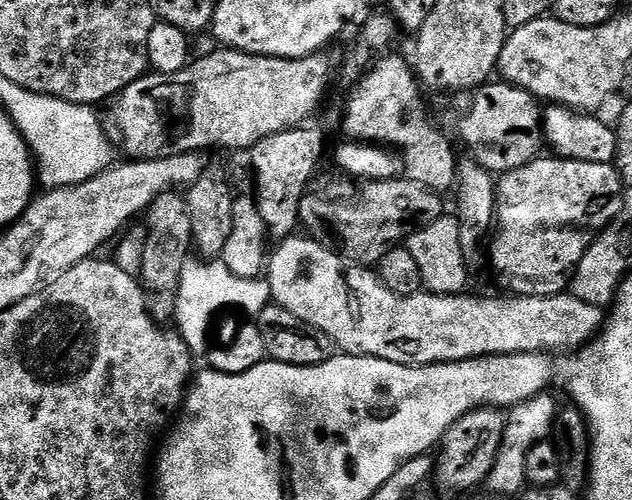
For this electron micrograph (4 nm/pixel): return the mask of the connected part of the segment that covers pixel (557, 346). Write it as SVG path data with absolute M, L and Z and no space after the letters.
M292 237L282 240L278 244L279 247L270 252L269 262L265 268L265 278L267 284L271 286L271 297L274 306L284 307L289 313L293 313L293 317L301 317L301 321L305 321L309 325L313 325L313 329L321 329L321 333L325 333L334 341L336 348L345 355L364 355L365 357L373 357L374 359L384 359L385 361L393 361L397 365L405 365L406 367L424 367L425 365L433 365L434 363L456 363L462 359L482 359L489 355L520 355L521 353L570 353L578 351L579 348L587 346L600 331L603 330L605 322L604 308L597 305L589 305L589 301L581 301L575 295L564 293L562 295L550 295L549 297L533 297L532 295L511 295L503 297L507 299L478 299L472 293L464 293L461 295L432 295L430 293L420 293L417 295L398 295L390 291L386 285L379 280L378 274L374 270L366 267L360 267L358 263L348 261L342 254L330 251L327 247L322 247L315 239L299 239L300 237Z

